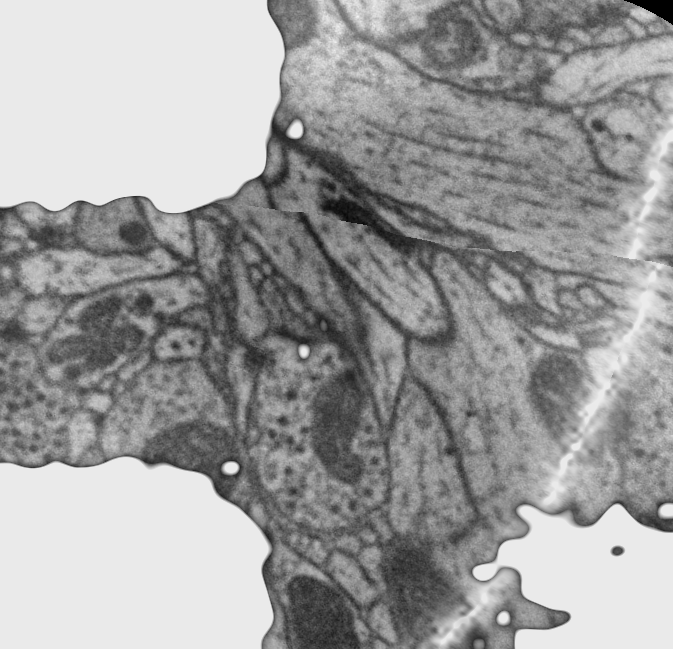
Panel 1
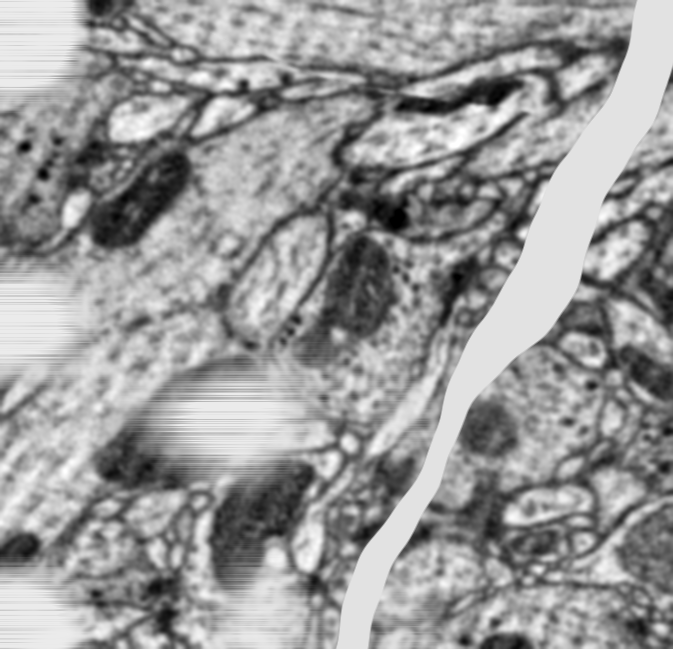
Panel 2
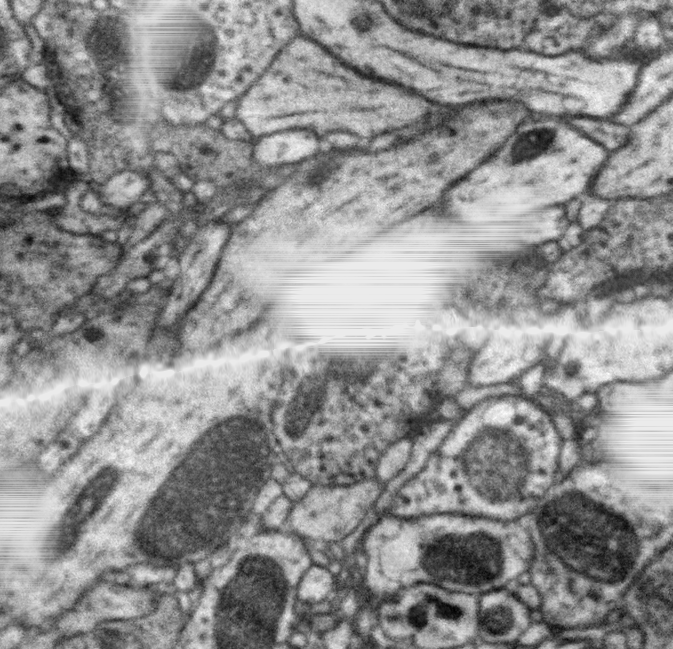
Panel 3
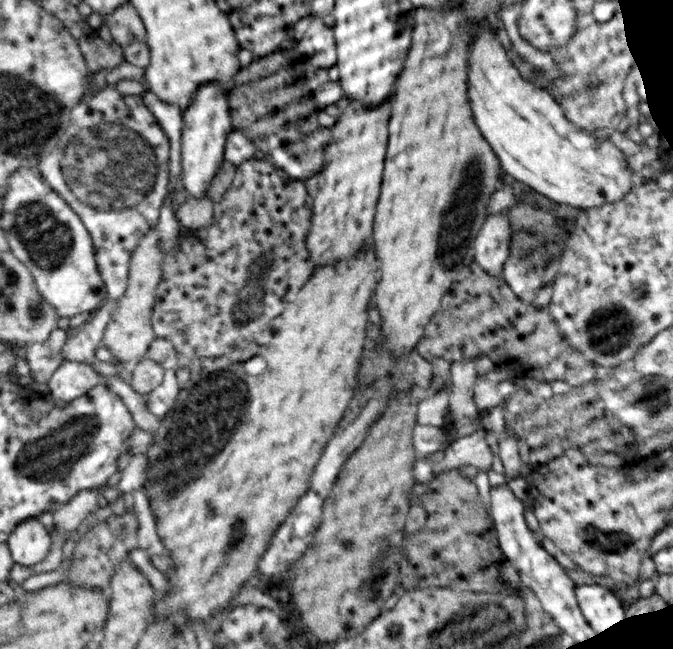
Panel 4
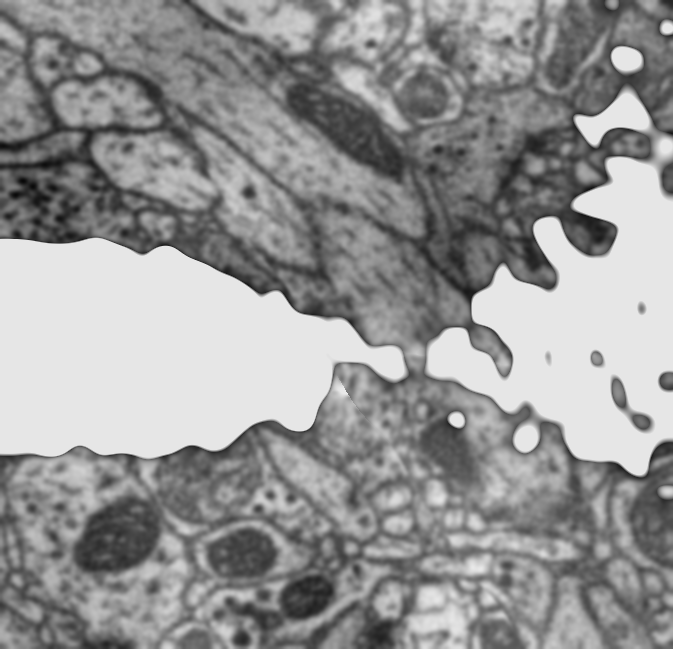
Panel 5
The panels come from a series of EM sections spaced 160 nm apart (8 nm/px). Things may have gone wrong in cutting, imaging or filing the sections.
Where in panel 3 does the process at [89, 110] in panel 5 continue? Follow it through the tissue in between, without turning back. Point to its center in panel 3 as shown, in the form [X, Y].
[330, 9]

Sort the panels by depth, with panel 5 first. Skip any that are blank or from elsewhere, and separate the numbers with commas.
5, 4, 3, 2, 1

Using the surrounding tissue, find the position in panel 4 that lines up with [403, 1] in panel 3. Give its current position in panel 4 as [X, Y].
[575, 106]

